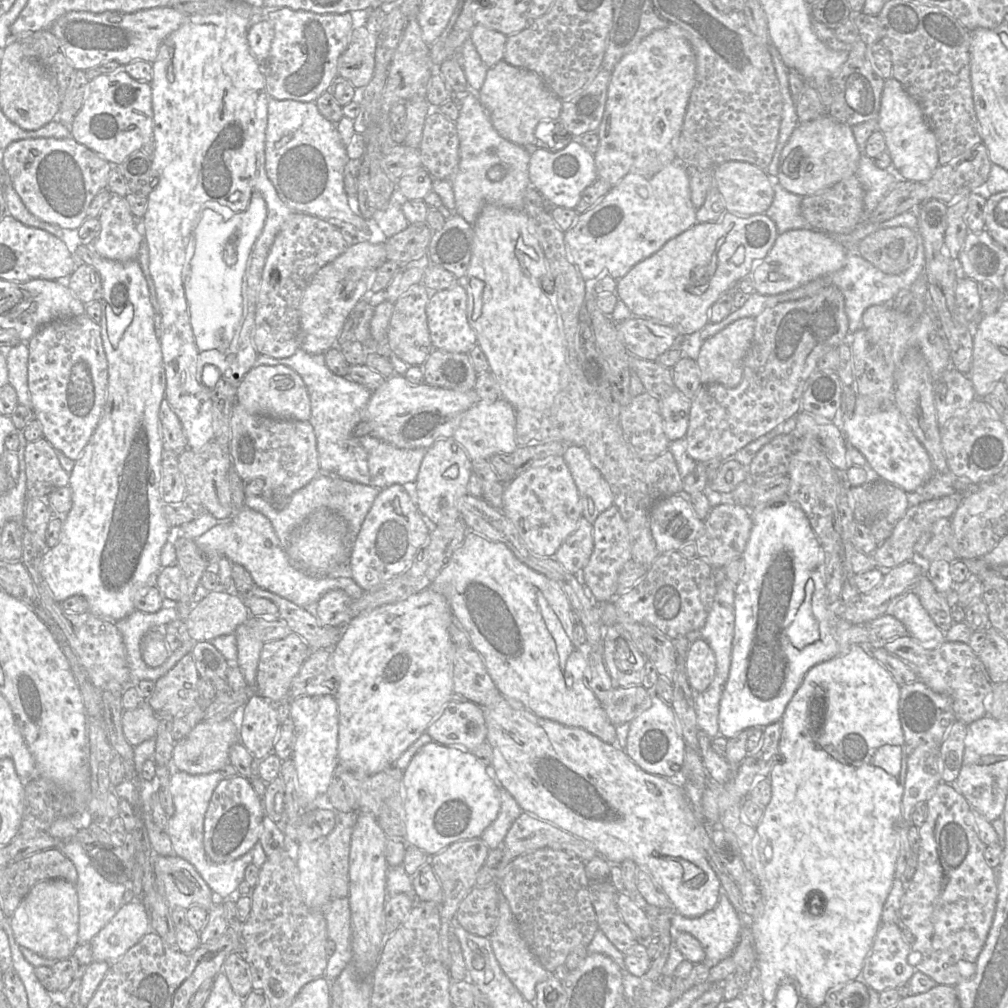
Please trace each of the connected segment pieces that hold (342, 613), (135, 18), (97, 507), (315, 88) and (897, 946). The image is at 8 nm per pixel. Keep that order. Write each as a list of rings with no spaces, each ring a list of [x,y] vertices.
[[[342,589],[325,593],[315,606],[315,616],[322,626],[341,627],[349,620],[351,598]]]
[[[170,6],[143,9],[133,13],[108,11],[91,13],[70,11],[51,26],[65,55],[75,70],[87,70],[107,61],[119,62],[123,67],[136,60],[156,60],[162,43],[177,31],[188,16]]]
[[[83,244],[77,247],[75,254],[73,254],[73,259],[75,261],[75,267],[80,264],[87,264],[95,268],[101,277],[103,293],[101,299],[102,316],[100,327],[103,348],[108,362],[108,390],[101,421],[80,457],[75,460],[74,467],[69,474],[68,487],[71,490],[72,506],[70,511],[63,517],[58,543],[54,547],[48,548],[42,557],[40,572],[53,598],[57,602],[60,603],[71,596],[82,596],[88,602],[89,612],[98,617],[117,621],[125,618],[135,610],[134,595],[138,590],[155,585],[155,579],[162,569],[160,562],[161,551],[168,541],[173,543],[174,536],[171,536],[171,527],[165,518],[165,504],[161,497],[162,459],[164,457],[164,449],[159,411],[161,402],[165,398],[166,375],[160,342],[154,329],[154,309],[150,301],[148,284],[138,260],[134,259],[127,262],[118,262],[106,259],[95,252],[91,245]]]
[[[280,7],[267,9],[265,19],[273,24],[275,30],[268,57],[261,63],[268,95],[277,100],[316,102],[321,94],[329,90],[338,76],[338,59],[348,47],[350,34],[354,28],[351,12],[319,14]]]
[[[881,923],[874,938],[871,951],[868,954],[862,969],[861,979],[877,992],[889,988],[897,988],[908,982],[915,973],[915,967],[909,963],[908,957],[911,946],[904,938],[900,923]]]

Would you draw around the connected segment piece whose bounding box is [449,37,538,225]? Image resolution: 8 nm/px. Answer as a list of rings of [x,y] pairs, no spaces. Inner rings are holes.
[[[470,37],[461,46],[458,57],[463,67],[470,93],[463,99],[455,127],[459,138],[459,164],[457,171],[449,180],[455,198],[454,213],[460,215],[467,223],[473,225],[486,204],[493,204],[512,210],[523,210],[524,193],[532,186],[529,180],[530,155],[538,147],[520,146],[502,136],[493,127],[489,115],[479,101],[479,91],[485,81],[487,65],[481,59]],[[495,165],[506,168],[506,175],[499,181],[491,181],[487,173]]]

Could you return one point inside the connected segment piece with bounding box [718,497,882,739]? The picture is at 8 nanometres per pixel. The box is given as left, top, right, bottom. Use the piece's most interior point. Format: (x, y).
(784, 626)

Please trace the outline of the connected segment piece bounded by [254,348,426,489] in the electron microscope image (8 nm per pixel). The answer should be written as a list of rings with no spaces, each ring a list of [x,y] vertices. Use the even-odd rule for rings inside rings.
[[[301,348],[288,358],[258,354],[254,367],[259,365],[288,366],[299,374],[306,385],[311,407],[309,423],[316,436],[320,473],[378,489],[416,481],[426,449],[398,448],[372,434],[355,436],[353,430],[363,419],[372,392],[347,377],[333,374],[326,366],[324,354],[309,354]]]

